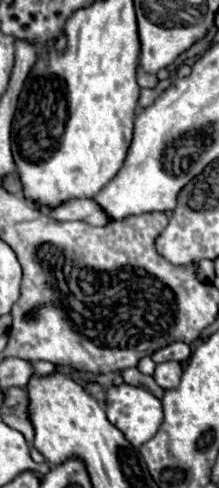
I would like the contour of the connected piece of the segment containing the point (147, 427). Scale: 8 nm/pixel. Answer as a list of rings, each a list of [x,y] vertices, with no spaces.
[[[126,383],[106,389],[104,411],[108,421],[116,425],[134,447],[152,439],[162,419],[160,401],[150,391]]]

